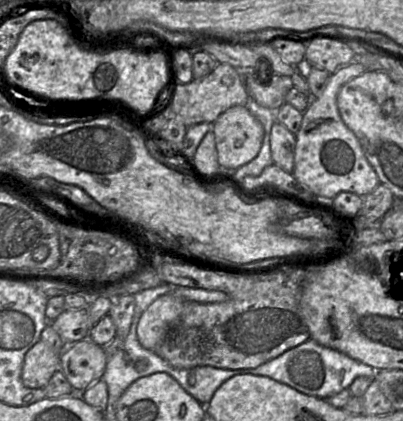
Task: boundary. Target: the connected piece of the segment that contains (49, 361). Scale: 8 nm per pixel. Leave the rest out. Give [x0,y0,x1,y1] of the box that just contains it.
[21,339,60,388]

